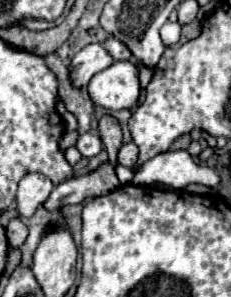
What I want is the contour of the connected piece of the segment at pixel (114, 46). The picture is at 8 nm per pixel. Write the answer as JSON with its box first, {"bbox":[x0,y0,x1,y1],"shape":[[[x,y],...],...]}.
{"bbox":[103,38,131,60],"shape":[[[107,38],[103,42],[103,48],[113,56],[113,60],[131,60],[131,52],[127,50],[127,46],[115,38]]]}

